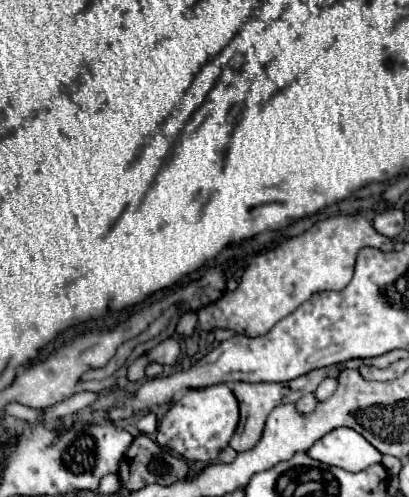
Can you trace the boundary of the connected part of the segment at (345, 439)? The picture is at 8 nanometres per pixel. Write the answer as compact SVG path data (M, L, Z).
M336 428L328 432L308 450L308 456L348 472L360 472L382 460L382 454L352 428Z

